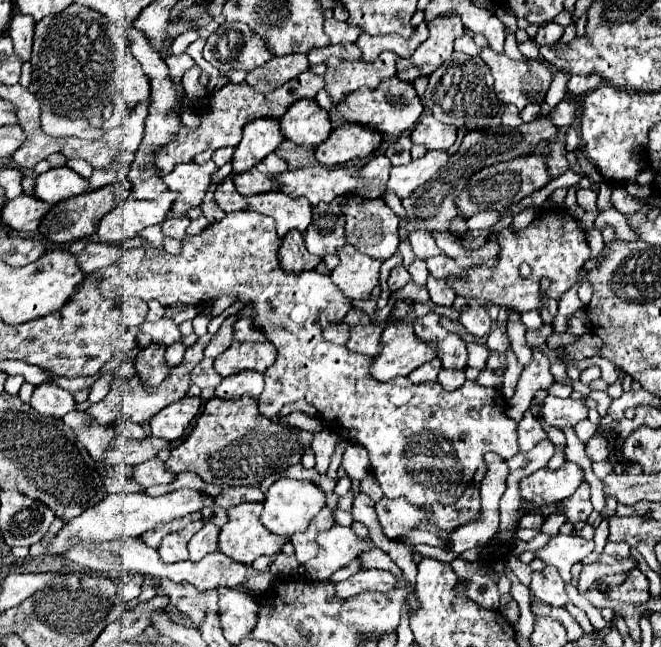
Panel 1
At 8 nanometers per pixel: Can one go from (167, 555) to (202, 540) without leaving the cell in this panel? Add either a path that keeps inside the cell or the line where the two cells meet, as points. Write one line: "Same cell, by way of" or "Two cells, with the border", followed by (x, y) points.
Two cells, with the border (188, 560), (189, 541), (193, 538), (193, 535), (195, 535), (197, 531), (200, 531), (204, 527), (204, 523)

